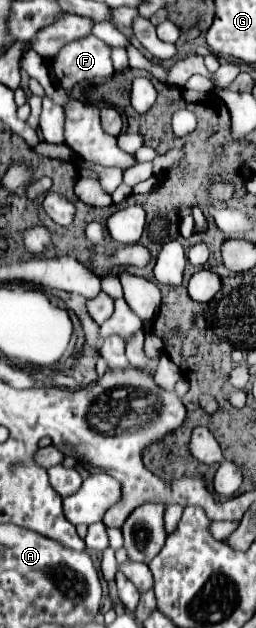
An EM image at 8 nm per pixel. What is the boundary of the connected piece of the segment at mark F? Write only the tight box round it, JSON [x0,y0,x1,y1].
[52,35,114,91]

